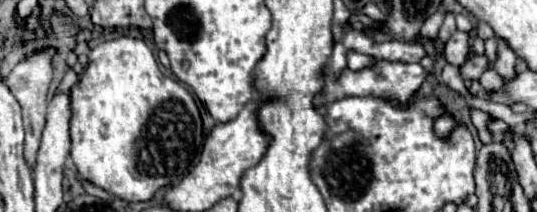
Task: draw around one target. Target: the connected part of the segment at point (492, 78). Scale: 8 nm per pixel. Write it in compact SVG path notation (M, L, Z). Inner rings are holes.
M489 68L481 76L481 84L485 86L485 90L497 90L497 88L503 86L503 80L501 80L501 74L495 68Z

